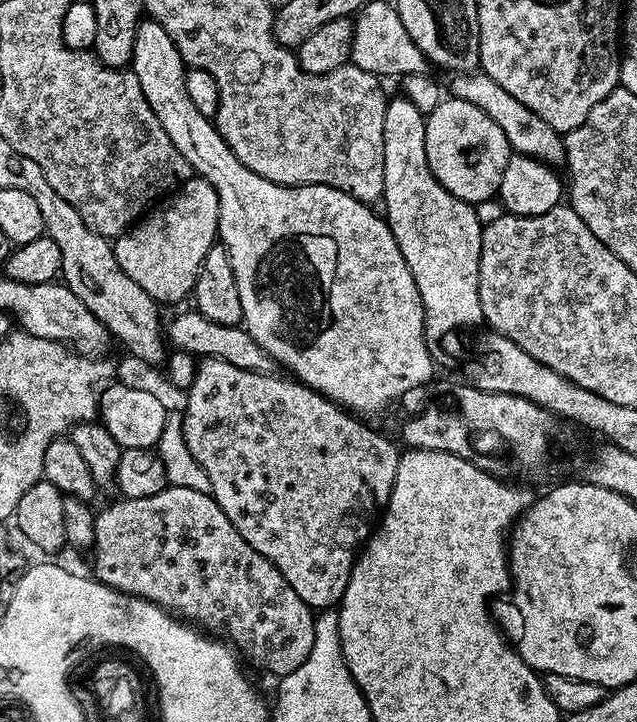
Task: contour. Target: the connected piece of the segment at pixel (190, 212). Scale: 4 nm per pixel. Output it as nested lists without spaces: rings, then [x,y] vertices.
[[[193,175],[191,180],[163,197],[127,232],[115,237],[112,244],[114,258],[118,258],[118,266],[122,266],[127,276],[161,305],[176,304],[187,296],[189,299],[196,287],[202,262],[212,245],[217,243],[219,213],[214,186]]]

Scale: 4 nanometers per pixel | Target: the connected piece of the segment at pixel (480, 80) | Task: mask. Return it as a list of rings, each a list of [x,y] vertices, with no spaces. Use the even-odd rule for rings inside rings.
[[[483,70],[456,74],[449,80],[452,81],[446,84],[446,88],[447,91],[448,88],[452,91],[449,93],[455,99],[470,102],[470,106],[478,106],[478,110],[482,110],[482,114],[490,114],[490,118],[494,118],[494,122],[498,122],[498,127],[502,129],[502,134],[506,134],[506,142],[515,155],[529,156],[535,160],[541,160],[543,164],[553,166],[565,163],[564,136],[556,132],[554,126],[549,126],[543,118],[538,118],[538,114],[534,114],[534,110],[522,106],[522,102],[518,102],[518,98],[513,98],[506,90],[502,90],[502,86],[498,86],[498,82],[494,82],[494,78],[490,78]]]

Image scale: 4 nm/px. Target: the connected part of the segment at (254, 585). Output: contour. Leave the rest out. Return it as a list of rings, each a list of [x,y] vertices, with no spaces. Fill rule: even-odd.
[[[169,486],[158,494],[146,498],[119,499],[96,512],[94,542],[90,549],[92,568],[96,571],[93,572],[95,579],[116,589],[117,592],[127,592],[129,596],[140,596],[143,600],[150,601],[151,604],[159,604],[161,608],[171,610],[177,617],[199,626],[205,633],[216,638],[223,638],[245,661],[247,661],[246,659],[253,660],[258,667],[264,668],[265,673],[271,674],[275,668],[289,668],[293,672],[306,662],[307,652],[314,650],[314,618],[317,613],[309,604],[302,602],[302,598],[298,598],[298,594],[294,594],[294,586],[290,586],[290,582],[286,582],[286,578],[280,573],[276,563],[273,560],[267,560],[262,554],[258,554],[258,550],[254,550],[254,546],[250,546],[250,542],[246,542],[246,538],[242,538],[242,534],[238,534],[238,530],[230,522],[230,518],[226,518],[222,506],[218,506],[218,502],[211,494]]]

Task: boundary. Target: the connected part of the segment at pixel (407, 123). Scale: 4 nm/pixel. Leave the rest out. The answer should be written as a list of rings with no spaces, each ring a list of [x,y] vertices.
[[[403,94],[393,95],[386,106],[386,122],[382,122],[382,178],[384,179],[384,195],[382,205],[384,204],[383,215],[388,221],[388,229],[394,234],[398,242],[398,250],[402,250],[402,258],[406,258],[406,266],[410,266],[410,274],[414,278],[414,286],[418,286],[418,294],[422,298],[424,307],[424,337],[426,338],[426,350],[430,354],[433,365],[444,368],[452,368],[464,356],[464,344],[460,341],[460,332],[467,328],[472,328],[475,324],[478,326],[484,324],[484,315],[480,309],[480,295],[478,294],[478,282],[480,281],[480,255],[482,254],[482,234],[484,233],[482,225],[478,222],[478,214],[475,207],[467,204],[462,198],[450,194],[438,178],[430,170],[430,162],[426,158],[426,113],[418,110],[414,102],[410,102]]]

